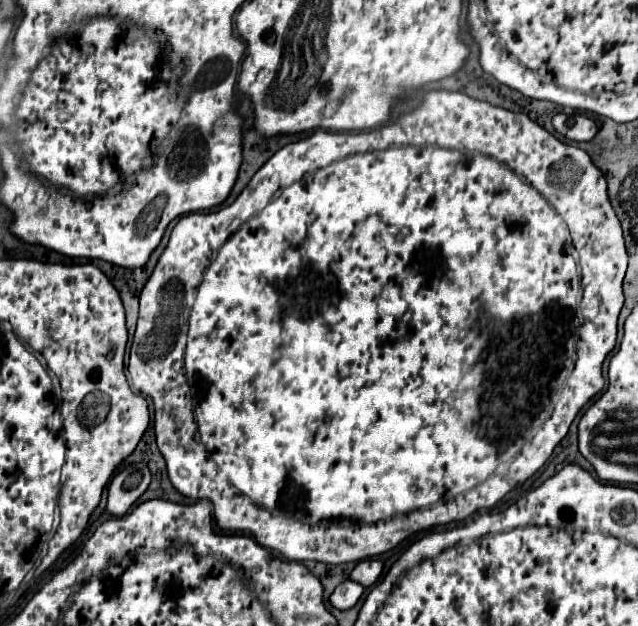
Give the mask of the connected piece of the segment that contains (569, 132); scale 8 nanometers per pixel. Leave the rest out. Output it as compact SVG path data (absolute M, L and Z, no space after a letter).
M581 112L575 114L555 114L553 116L555 130L567 140L589 142L597 134L597 124Z

